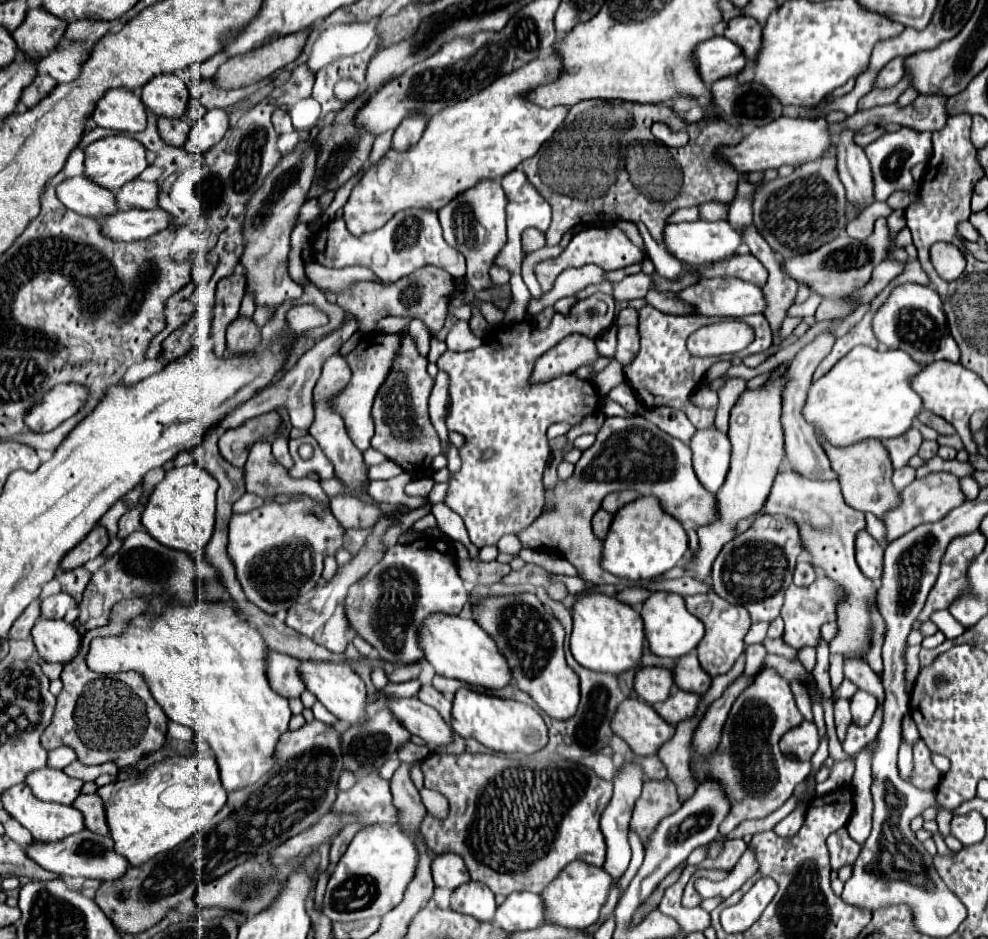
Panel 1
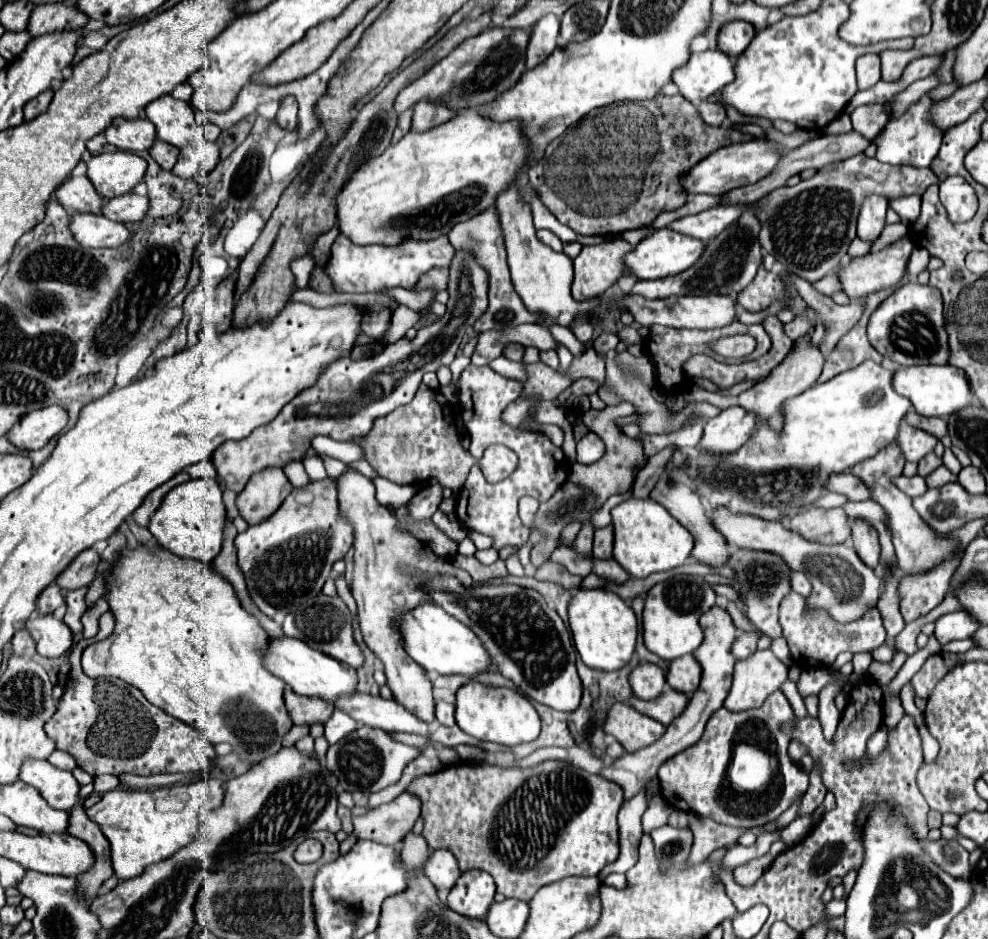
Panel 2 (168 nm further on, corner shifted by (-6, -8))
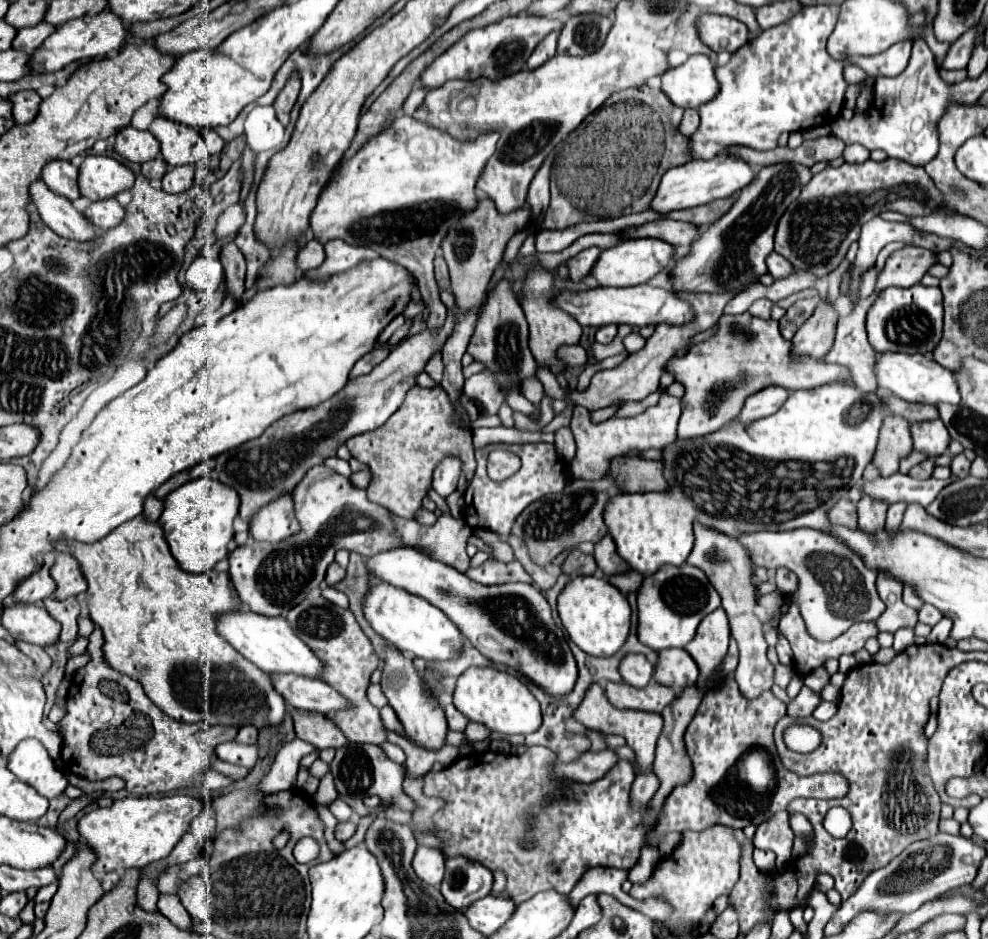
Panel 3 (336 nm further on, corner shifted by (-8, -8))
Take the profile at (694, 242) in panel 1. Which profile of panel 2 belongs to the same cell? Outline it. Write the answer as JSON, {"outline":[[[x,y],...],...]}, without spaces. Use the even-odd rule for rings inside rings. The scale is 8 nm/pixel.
{"outline":[[[662,228],[658,232],[652,232],[650,236],[642,238],[626,256],[624,256],[624,266],[630,276],[636,276],[638,280],[654,280],[654,278],[664,278],[672,276],[678,272],[688,270],[702,254],[706,242],[700,242],[696,238],[688,238],[684,234],[676,234],[668,228]]]}

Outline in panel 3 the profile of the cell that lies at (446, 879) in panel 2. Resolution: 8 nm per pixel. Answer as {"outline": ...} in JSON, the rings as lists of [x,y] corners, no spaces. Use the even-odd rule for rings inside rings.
{"outline":[[[418,846],[416,854],[414,854],[414,860],[412,860],[412,866],[416,870],[416,874],[430,886],[438,888],[442,884],[442,876],[444,876],[444,870],[446,870],[446,864],[444,864],[444,854],[436,848],[428,848],[428,846]]]}

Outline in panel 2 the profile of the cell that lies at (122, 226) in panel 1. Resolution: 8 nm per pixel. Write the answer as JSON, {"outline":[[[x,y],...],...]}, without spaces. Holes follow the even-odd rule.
{"outline":[[[74,214],[68,222],[68,230],[86,248],[112,248],[130,238],[126,224],[96,214]]]}

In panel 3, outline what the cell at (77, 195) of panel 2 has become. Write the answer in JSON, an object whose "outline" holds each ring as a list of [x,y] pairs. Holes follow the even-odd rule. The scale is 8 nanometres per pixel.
{"outline":[[[58,160],[58,162],[48,162],[42,170],[42,180],[46,182],[46,186],[68,198],[68,200],[78,200],[80,198],[80,188],[78,188],[78,168],[74,168],[70,162],[66,160]]]}

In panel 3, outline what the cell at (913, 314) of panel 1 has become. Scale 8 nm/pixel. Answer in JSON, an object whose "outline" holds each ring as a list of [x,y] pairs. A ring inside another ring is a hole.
{"outline":[[[922,284],[910,288],[886,288],[868,310],[866,330],[870,346],[878,352],[932,354],[942,338],[942,292]]]}

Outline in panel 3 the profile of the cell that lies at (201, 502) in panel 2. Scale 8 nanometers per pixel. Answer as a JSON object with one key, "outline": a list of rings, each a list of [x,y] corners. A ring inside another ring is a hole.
{"outline":[[[212,476],[190,480],[166,496],[158,524],[162,526],[164,538],[180,568],[200,574],[212,570],[218,560],[226,558],[228,544],[234,536],[232,520],[238,514],[238,506],[236,490],[230,490]]]}

